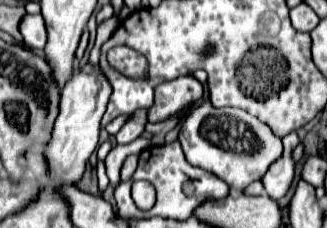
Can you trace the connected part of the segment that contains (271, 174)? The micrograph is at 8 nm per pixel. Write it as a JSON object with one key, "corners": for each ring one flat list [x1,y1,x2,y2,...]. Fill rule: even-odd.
{"corners":[[288,133,284,139,284,153,278,161,274,161,268,169,268,173,262,177,264,181,264,191,266,195,270,195,272,199,282,199,294,181,294,173,296,173,296,161,292,159,292,151,294,147,300,143,296,133]]}

